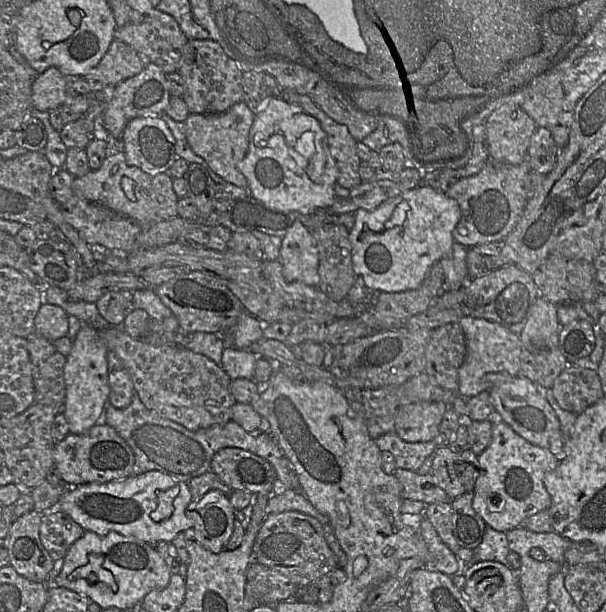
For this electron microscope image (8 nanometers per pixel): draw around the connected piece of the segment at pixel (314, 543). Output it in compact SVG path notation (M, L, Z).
M298 511L268 514L252 546L253 561L287 576L299 586L309 586L338 567L337 557L327 544L323 527L316 518Z

